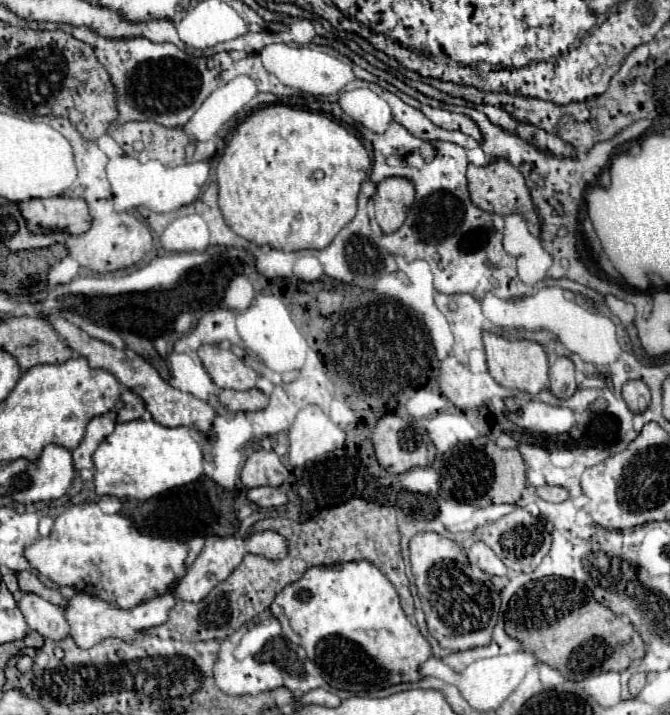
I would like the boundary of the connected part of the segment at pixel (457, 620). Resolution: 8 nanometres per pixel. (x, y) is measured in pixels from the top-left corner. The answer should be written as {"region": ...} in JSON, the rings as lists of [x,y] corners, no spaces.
{"region":[[[434,532],[416,534],[410,540],[410,562],[430,636],[436,638],[442,648],[452,652],[488,646],[502,604],[500,592],[490,582],[490,574],[506,576],[508,568],[504,566],[504,562],[484,542],[474,542],[466,558],[466,554],[454,540]]]}

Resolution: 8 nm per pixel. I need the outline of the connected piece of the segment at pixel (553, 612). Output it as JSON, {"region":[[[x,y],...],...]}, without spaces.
{"region":[[[546,576],[524,584],[508,604],[504,630],[522,644],[524,652],[534,654],[538,662],[550,664],[572,680],[608,670],[622,672],[632,660],[644,656],[644,640],[632,624],[622,622],[620,616],[598,604],[582,582],[558,576]]]}

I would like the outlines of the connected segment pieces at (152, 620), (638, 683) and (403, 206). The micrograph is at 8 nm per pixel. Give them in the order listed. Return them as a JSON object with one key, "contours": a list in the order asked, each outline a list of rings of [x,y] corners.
{"contours":[[[[86,592],[76,594],[74,598],[70,598],[68,606],[66,606],[66,620],[70,624],[72,630],[72,638],[76,640],[76,644],[80,648],[90,648],[94,644],[98,644],[104,638],[110,636],[118,636],[118,638],[136,638],[142,630],[150,628],[150,626],[160,626],[166,622],[168,618],[168,610],[176,604],[176,598],[168,592],[164,596],[146,600],[142,604],[136,604],[132,608],[118,608],[112,602],[100,600],[96,596],[90,596]]],[[[636,672],[636,674],[632,674],[632,678],[630,678],[630,682],[628,682],[628,688],[630,688],[630,694],[636,698],[640,692],[642,692],[642,688],[644,688],[644,684],[646,684],[646,674],[640,674],[640,672]]],[[[386,178],[376,186],[372,202],[374,220],[384,234],[392,234],[406,220],[406,212],[414,202],[414,186],[406,178]]]]}

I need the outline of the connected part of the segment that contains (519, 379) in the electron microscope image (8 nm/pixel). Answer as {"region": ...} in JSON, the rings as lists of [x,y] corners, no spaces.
{"region":[[[484,332],[482,338],[486,348],[486,358],[488,358],[488,372],[500,386],[522,390],[528,394],[538,394],[542,388],[548,388],[548,358],[538,342],[530,342],[530,340],[510,342],[492,332]]]}

